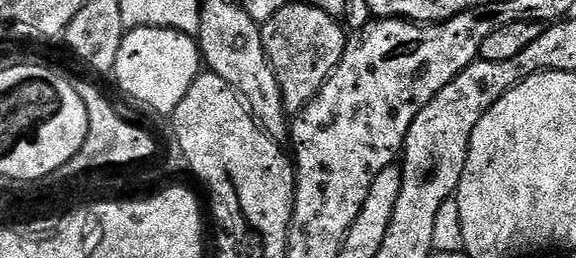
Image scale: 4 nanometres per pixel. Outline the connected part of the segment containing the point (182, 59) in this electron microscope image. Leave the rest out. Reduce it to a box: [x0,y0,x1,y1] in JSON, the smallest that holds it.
[113,27,201,116]

